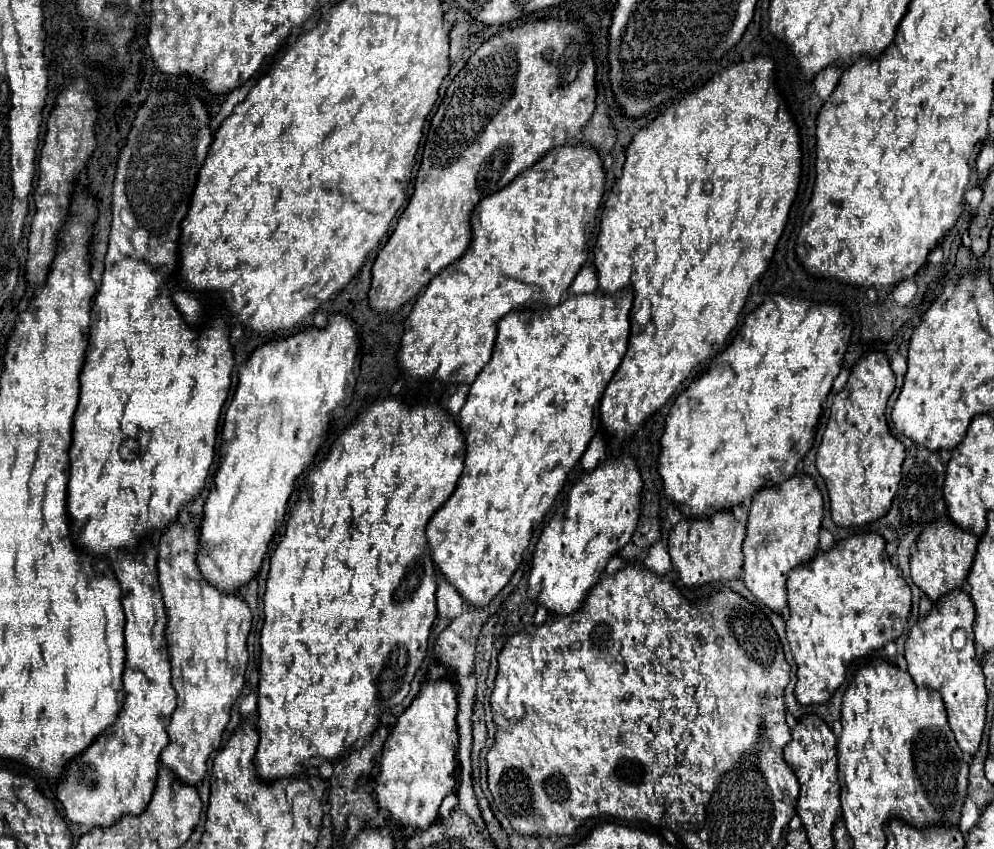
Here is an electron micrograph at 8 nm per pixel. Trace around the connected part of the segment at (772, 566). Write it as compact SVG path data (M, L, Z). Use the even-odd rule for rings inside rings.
M802 472L780 486L760 490L752 498L744 540L742 580L756 600L766 604L776 614L782 614L786 608L786 580L790 570L810 562L810 558L818 552L822 514L822 494L818 492L814 480Z

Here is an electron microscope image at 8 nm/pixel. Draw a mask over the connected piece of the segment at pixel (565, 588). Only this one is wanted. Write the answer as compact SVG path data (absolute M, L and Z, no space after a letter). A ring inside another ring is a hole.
M622 456L618 462L606 460L596 470L582 474L573 483L568 491L566 504L552 516L552 520L544 528L532 556L530 588L536 588L536 602L542 604L550 614L572 614L574 610L578 610L592 586L600 580L600 572L606 568L610 556L614 556L624 544L628 544L640 516L640 488L640 472L634 466L634 460L628 456Z

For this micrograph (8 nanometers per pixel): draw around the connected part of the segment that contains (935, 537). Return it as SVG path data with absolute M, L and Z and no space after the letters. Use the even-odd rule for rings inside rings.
M946 516L928 524L916 544L916 554L910 558L910 572L914 584L936 604L944 594L958 590L966 582L966 574L974 562L978 538L974 534L966 534L966 530L954 526Z

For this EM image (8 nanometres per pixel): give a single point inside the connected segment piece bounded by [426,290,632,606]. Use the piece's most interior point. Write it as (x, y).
(529, 416)

